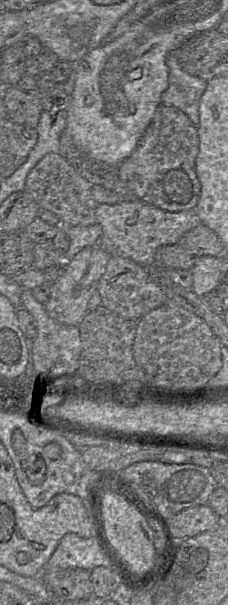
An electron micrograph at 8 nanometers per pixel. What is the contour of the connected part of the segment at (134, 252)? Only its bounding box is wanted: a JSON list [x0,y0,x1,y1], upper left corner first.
[95,200,202,267]

